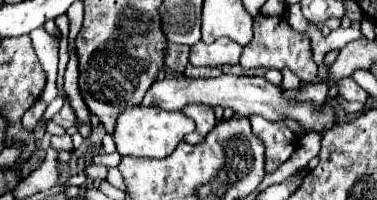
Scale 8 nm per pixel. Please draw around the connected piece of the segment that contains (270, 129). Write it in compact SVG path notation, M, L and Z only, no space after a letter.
M251 117L251 127L253 127L253 133L257 133L257 137L263 139L265 149L267 149L265 151L265 171L273 173L283 161L291 157L291 153L297 147L297 137L287 127L287 123L283 129L281 123L265 121L263 117Z

